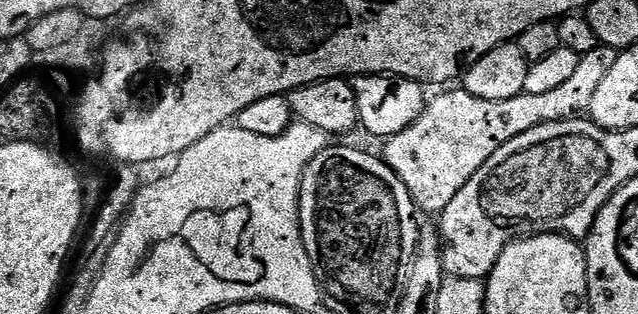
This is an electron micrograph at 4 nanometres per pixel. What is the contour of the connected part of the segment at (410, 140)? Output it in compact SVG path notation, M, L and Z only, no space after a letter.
M600 44L579 58L577 74L573 74L561 90L544 96L524 94L505 102L489 102L465 90L440 91L443 93L428 103L420 120L384 143L387 145L381 151L382 159L410 190L420 213L442 214L445 206L457 198L457 190L461 190L461 186L465 186L465 182L473 178L473 174L477 174L505 142L509 142L509 138L517 138L517 134L525 134L525 130L533 130L538 124L569 120L586 113L593 94L597 94L597 86L605 82L605 74L613 70L618 57L616 49Z

